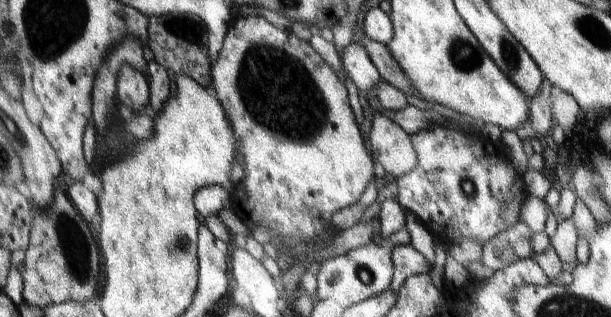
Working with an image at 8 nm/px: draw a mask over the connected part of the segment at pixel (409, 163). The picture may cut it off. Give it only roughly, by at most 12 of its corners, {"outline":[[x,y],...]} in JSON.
{"outline":[[375,113],[373,160],[395,178],[416,168],[410,135]]}

